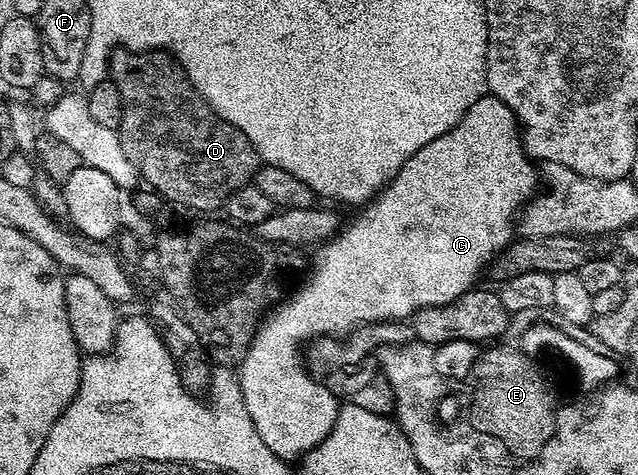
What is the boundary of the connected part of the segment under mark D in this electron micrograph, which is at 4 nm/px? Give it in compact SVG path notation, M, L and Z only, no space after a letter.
M119 47L113 51L108 57L108 76L114 82L114 86L118 86L118 94L122 94L122 122L119 126L120 145L122 150L126 150L126 158L130 158L130 162L134 162L137 172L140 174L141 181L149 189L156 192L165 201L173 200L176 204L181 204L184 208L193 208L198 214L208 214L211 208L219 209L223 205L231 192L238 190L243 184L249 183L255 177L257 168L260 167L262 161L256 155L256 148L250 141L248 136L241 128L235 128L230 122L222 119L214 109L210 107L206 101L200 97L198 90L190 82L190 78L184 72L184 67L168 55L163 50L153 50L151 52L131 52L129 48Z

